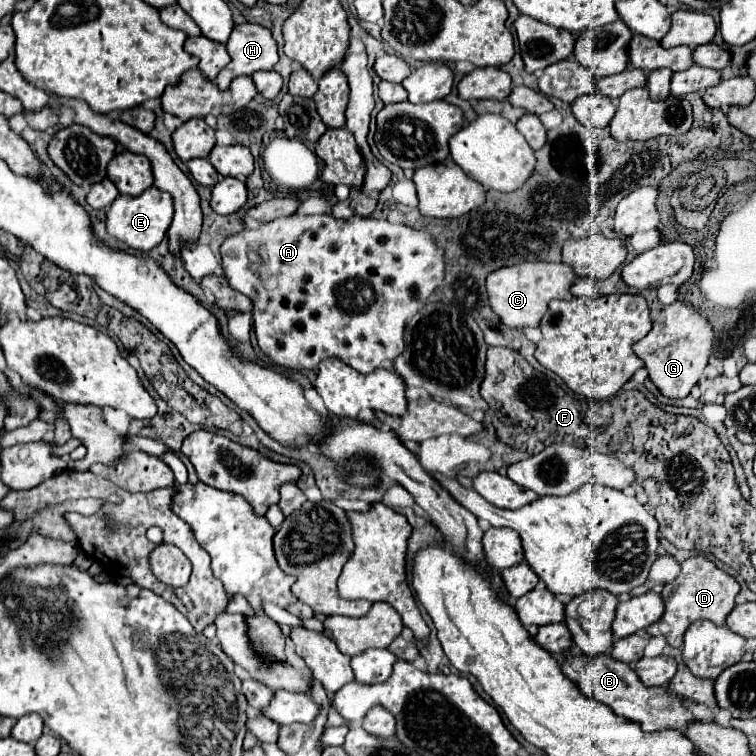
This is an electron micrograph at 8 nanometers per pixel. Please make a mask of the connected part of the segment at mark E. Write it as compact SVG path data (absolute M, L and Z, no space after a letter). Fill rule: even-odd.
M157 187L145 189L139 197L119 195L107 209L107 233L129 247L147 253L155 245L159 245L173 221L173 197Z

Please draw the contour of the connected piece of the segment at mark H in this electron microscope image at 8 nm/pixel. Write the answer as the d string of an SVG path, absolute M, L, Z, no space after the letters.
M235 25L225 47L229 51L231 63L223 67L215 79L221 91L225 91L235 77L253 75L255 71L271 71L279 61L277 43L269 29L261 25Z

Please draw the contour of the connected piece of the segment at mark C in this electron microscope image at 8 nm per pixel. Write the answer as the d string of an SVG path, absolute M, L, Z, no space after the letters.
M525 261L511 267L501 267L487 277L489 307L499 317L503 325L511 329L537 327L545 315L547 303L553 299L571 299L571 283L575 273L565 263L545 263L545 261Z

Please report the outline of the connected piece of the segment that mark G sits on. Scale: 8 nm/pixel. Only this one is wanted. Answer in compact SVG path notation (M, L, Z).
M671 303L661 309L661 323L653 323L653 329L639 343L633 345L635 355L645 363L649 379L669 399L683 399L691 393L703 375L713 345L713 329L709 321L691 305Z

